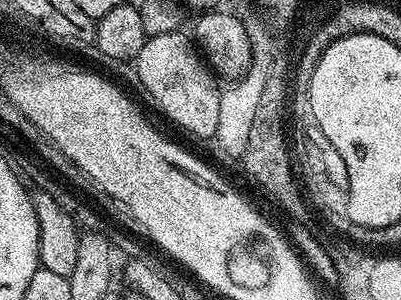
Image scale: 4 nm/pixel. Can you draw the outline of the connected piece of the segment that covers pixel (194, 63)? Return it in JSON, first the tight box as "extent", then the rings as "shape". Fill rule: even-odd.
{"extent":[135,30,220,138],"shape":[[[176,30],[148,37],[135,59],[140,84],[156,106],[175,124],[197,138],[215,135],[220,105],[220,85],[194,41]]]}

